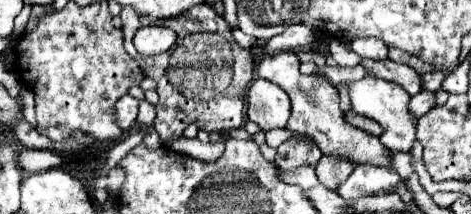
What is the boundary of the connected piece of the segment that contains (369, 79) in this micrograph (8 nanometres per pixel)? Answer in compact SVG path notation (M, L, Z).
M365 76L361 80L351 80L351 82L347 82L347 88L349 88L353 112L369 116L385 128L385 132L379 138L381 144L389 150L409 152L411 144L415 142L415 124L417 124L415 118L411 118L411 114L407 112L409 94L405 90L401 90L401 86L397 86L395 82L387 82L387 80L373 78L373 76Z

